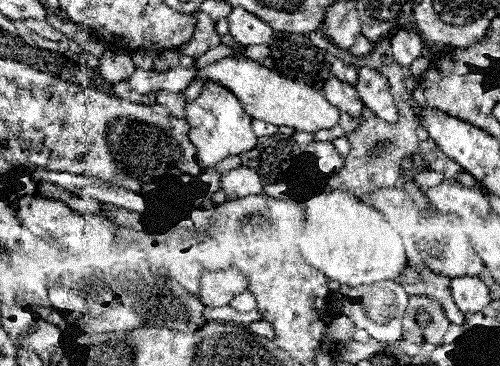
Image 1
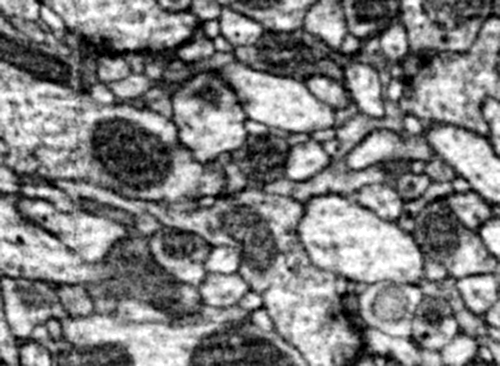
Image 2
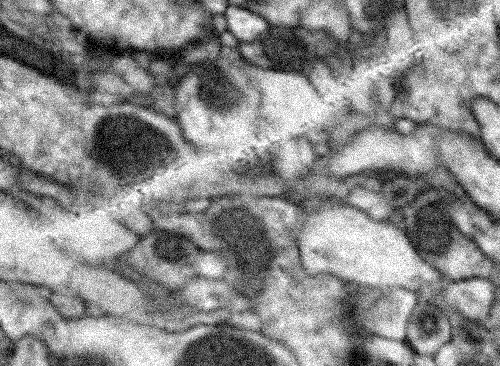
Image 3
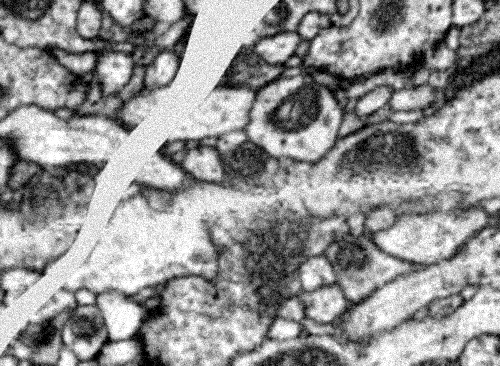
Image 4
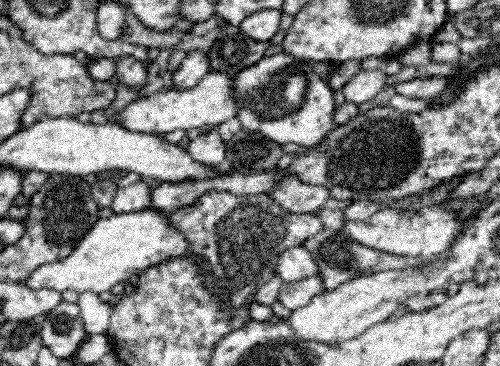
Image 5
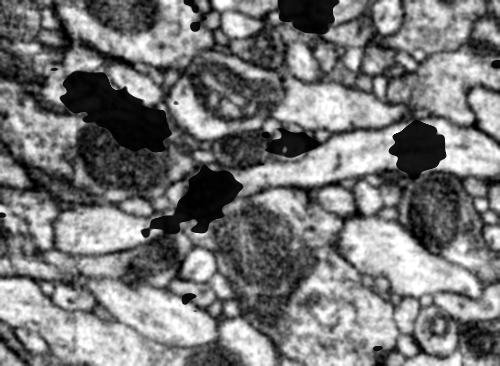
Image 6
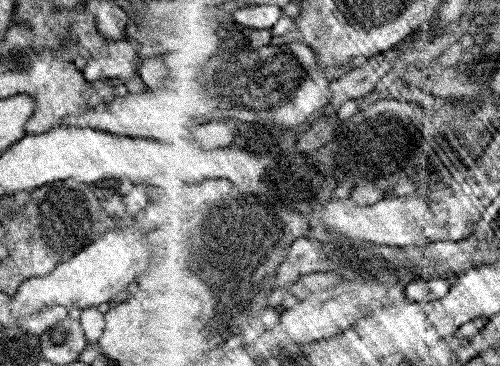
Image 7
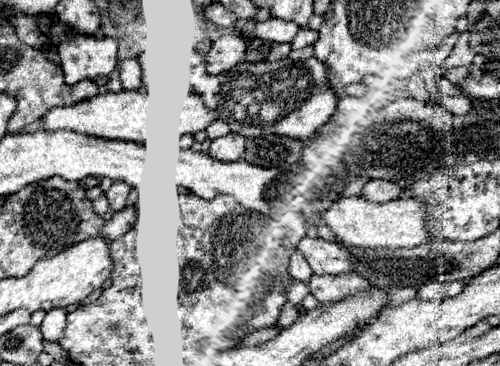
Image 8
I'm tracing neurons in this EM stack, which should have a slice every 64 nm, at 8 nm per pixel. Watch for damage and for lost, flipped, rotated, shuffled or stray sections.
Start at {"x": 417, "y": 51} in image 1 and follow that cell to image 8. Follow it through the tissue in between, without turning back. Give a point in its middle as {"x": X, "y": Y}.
{"x": 78, "y": 11}

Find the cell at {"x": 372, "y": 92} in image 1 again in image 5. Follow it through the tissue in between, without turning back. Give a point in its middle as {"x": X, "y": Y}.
{"x": 133, "y": 74}

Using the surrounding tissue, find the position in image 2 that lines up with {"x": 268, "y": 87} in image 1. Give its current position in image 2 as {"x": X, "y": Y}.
{"x": 258, "y": 88}

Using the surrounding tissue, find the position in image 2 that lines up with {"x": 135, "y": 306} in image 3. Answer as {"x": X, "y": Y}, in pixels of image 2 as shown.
{"x": 141, "y": 303}

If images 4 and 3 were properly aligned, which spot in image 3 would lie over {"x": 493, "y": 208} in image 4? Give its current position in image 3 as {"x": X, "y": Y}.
{"x": 32, "y": 203}

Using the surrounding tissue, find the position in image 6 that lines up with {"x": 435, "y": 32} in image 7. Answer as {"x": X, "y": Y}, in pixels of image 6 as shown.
{"x": 65, "y": 41}

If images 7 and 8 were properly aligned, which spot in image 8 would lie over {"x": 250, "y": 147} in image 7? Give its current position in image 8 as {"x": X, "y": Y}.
{"x": 253, "y": 163}

